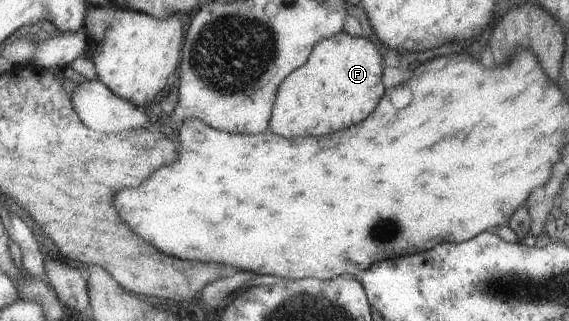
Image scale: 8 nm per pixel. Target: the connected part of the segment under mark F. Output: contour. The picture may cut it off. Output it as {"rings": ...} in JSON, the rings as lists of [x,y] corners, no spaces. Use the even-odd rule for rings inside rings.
{"rings":[[[343,31],[322,38],[313,44],[310,55],[305,63],[291,71],[277,90],[274,108],[271,113],[270,131],[286,139],[297,137],[320,137],[330,135],[333,131],[350,127],[363,120],[382,98],[381,56],[377,48],[366,37],[353,37]]]}

